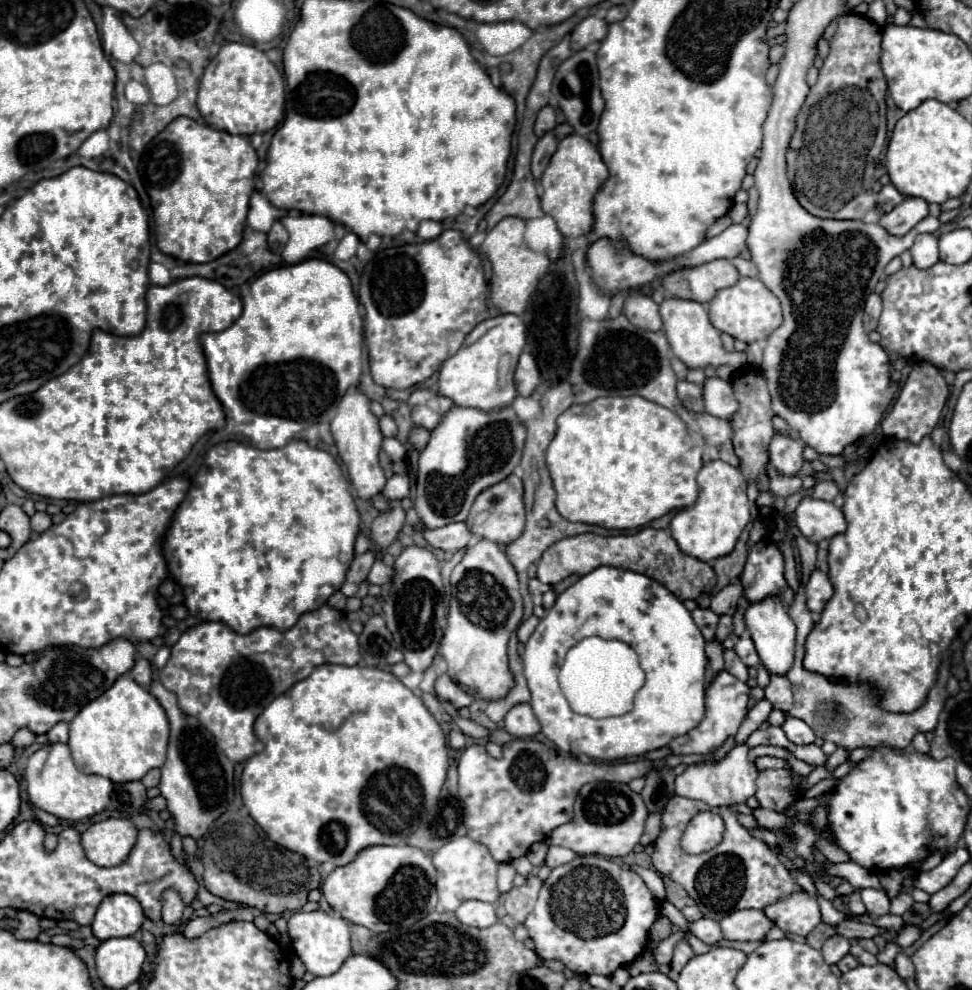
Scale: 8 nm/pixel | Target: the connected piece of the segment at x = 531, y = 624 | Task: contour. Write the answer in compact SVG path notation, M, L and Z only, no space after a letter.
M529 616L529 618L519 626L519 630L517 630L519 640L521 640L521 642L527 642L529 636L533 634L533 630L537 628L537 624L539 624L539 618L537 618L537 616Z

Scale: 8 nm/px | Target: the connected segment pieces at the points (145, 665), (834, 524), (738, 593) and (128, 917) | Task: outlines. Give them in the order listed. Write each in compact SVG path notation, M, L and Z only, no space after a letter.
M139 658L139 660L135 662L135 666L133 666L133 670L129 672L129 676L131 676L137 684L141 684L141 686L147 688L147 686L153 682L151 664L149 664L145 658Z
M811 496L803 498L797 506L795 524L801 534L811 542L833 538L835 534L841 534L847 528L841 508L837 508L833 502L817 500Z
M729 584L723 590L719 590L713 598L711 598L711 610L715 614L729 614L733 616L737 610L737 602L743 596L743 588L739 584Z
M111 894L105 896L105 900L101 902L91 928L99 940L109 940L133 936L143 922L145 922L143 908L133 896Z

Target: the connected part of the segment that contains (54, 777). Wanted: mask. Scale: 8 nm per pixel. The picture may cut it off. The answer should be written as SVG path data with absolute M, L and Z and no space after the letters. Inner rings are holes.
M45 744L37 750L25 766L25 782L29 802L61 820L85 820L101 814L111 802L114 784L111 780L95 774L83 774L71 756L67 744Z

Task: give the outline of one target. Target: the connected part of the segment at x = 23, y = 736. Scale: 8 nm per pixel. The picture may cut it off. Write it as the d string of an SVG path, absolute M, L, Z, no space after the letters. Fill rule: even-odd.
M21 728L21 730L13 736L13 740L11 740L13 746L31 746L33 742L35 742L35 734L33 734L31 730L25 730L25 728Z

